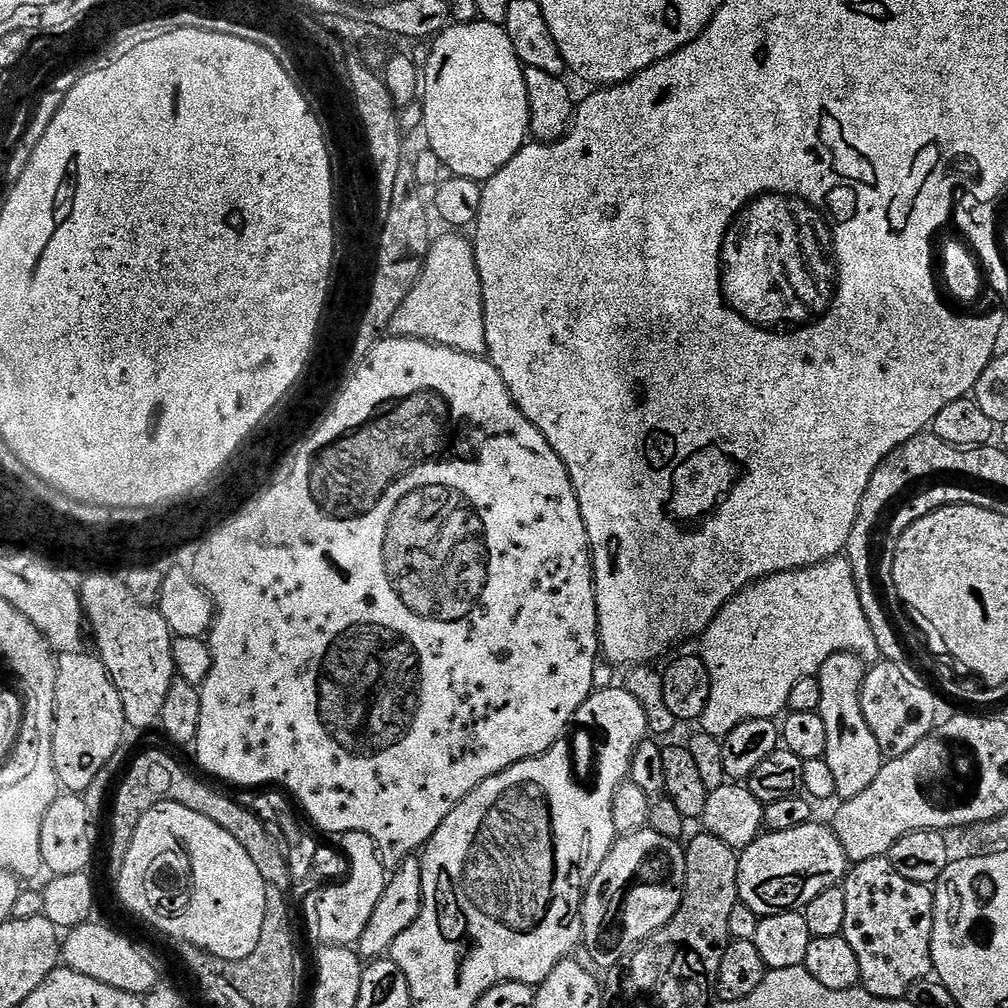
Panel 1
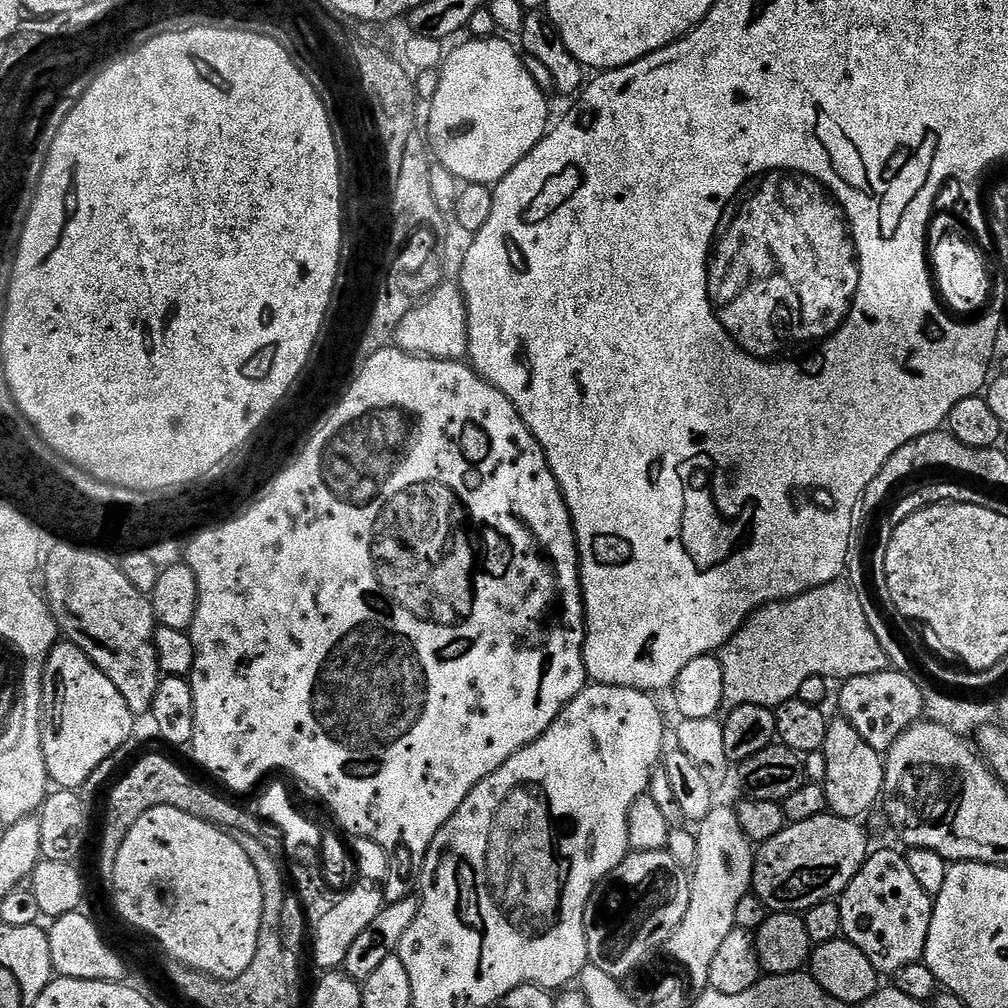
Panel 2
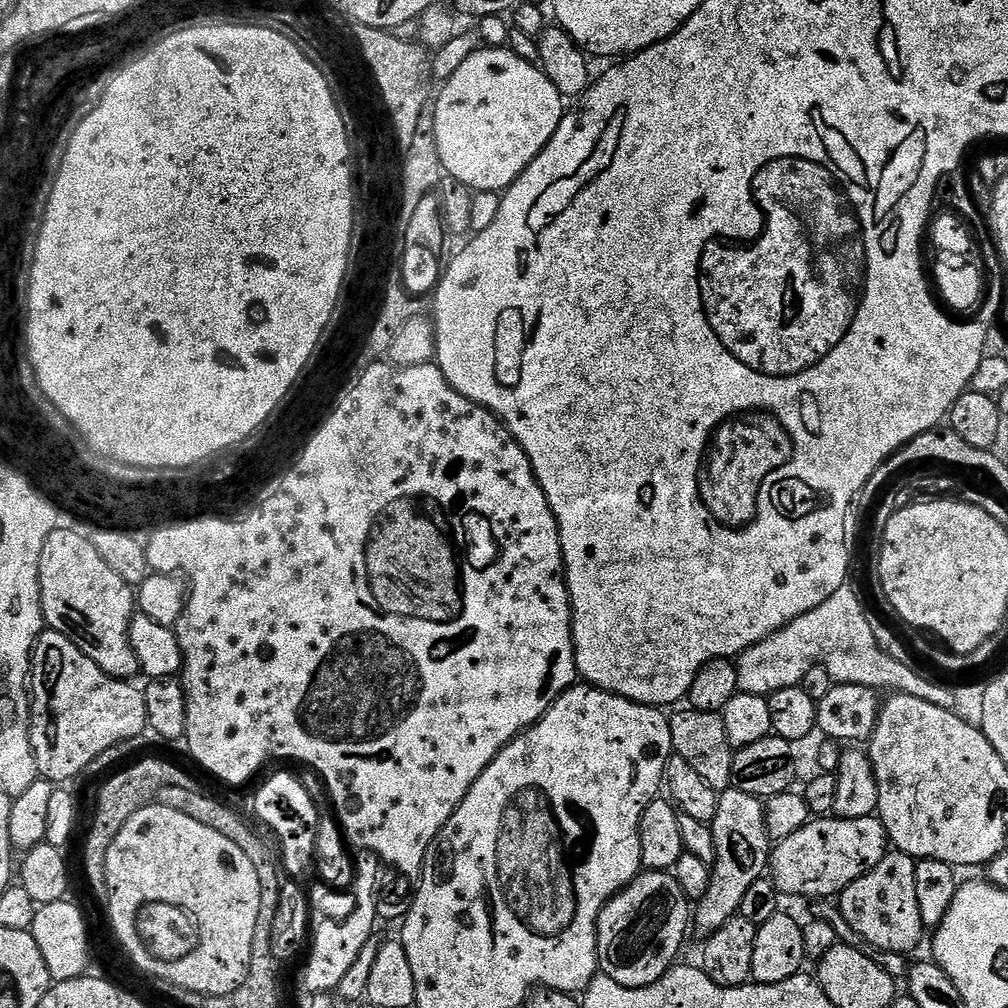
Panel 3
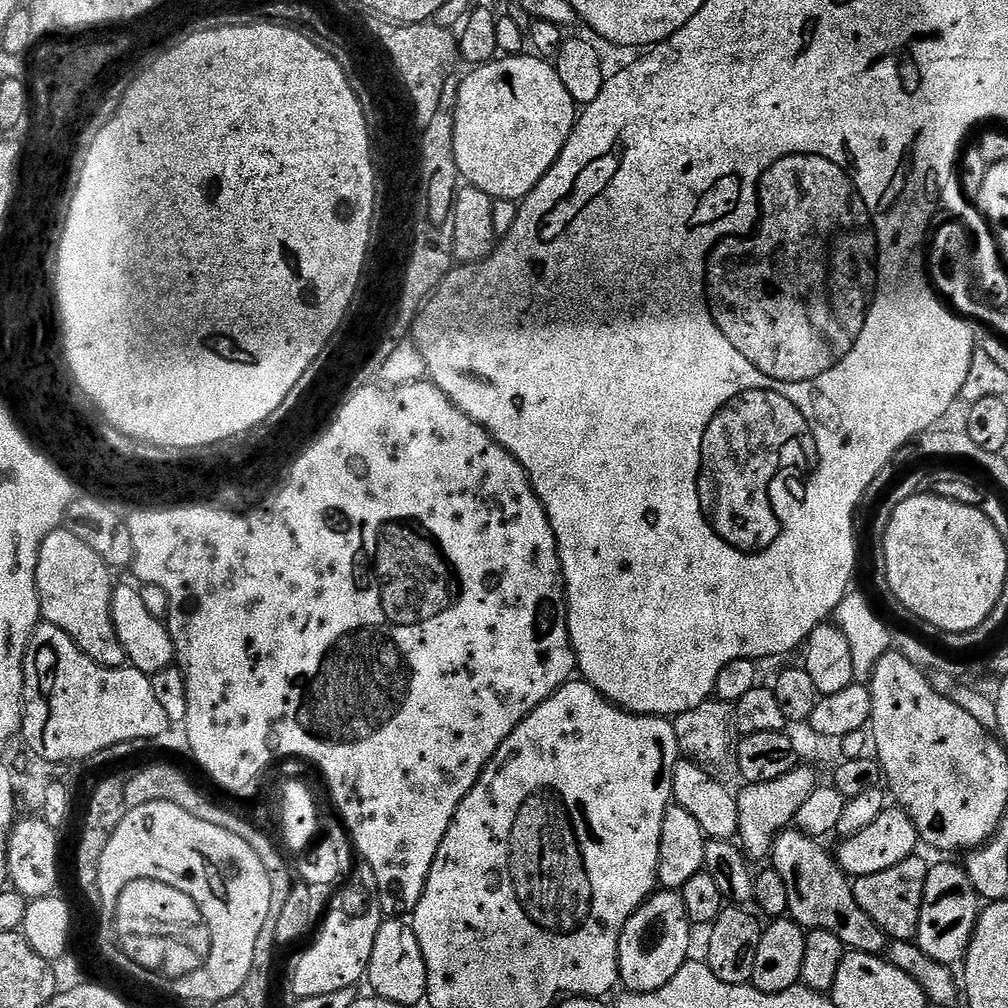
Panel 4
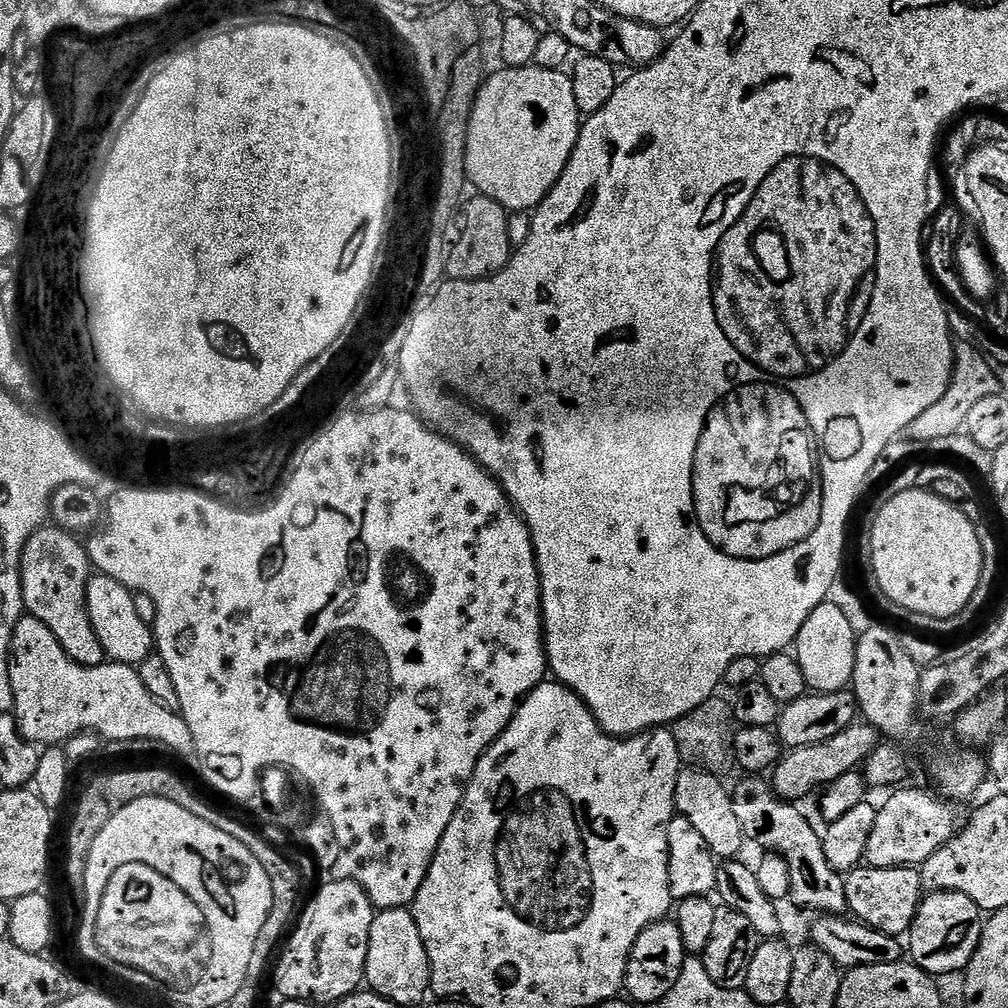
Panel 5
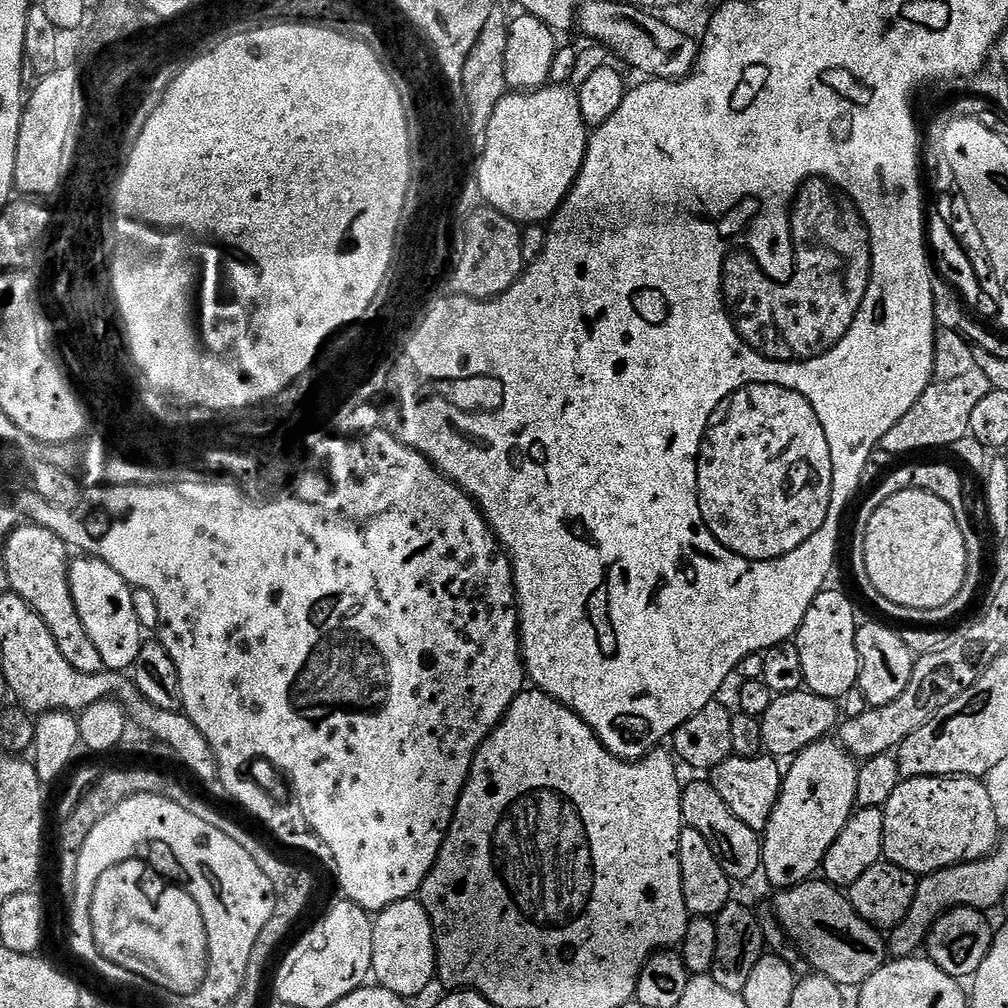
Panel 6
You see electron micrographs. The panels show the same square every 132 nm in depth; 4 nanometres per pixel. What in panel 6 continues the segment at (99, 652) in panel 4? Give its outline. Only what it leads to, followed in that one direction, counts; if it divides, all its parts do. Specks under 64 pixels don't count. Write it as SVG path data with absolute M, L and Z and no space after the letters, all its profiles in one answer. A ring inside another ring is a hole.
M31 522L21 523L13 528L7 540L3 541L4 556L2 562L6 566L6 578L9 589L21 596L28 607L46 622L46 630L54 634L54 643L62 658L74 666L82 674L98 674L105 671L102 654L90 642L90 634L86 634L86 626L82 626L82 618L78 618L78 606L74 606L74 594L70 594L68 566L70 549L49 528L43 528Z

